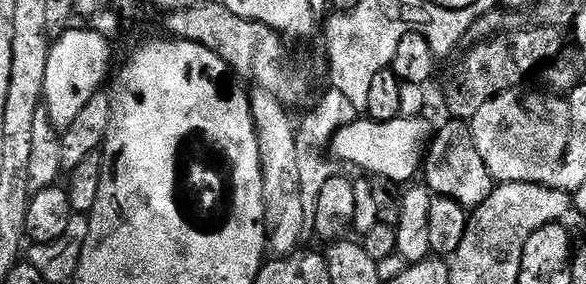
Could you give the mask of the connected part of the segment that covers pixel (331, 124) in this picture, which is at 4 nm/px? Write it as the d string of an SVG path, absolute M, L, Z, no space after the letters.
M334 87L327 88L326 91L318 105L302 121L299 120L295 130L296 163L299 164L300 199L303 200L304 212L304 230L301 237L304 241L315 236L316 203L319 202L321 188L328 183L328 179L336 175L335 164L329 158L324 159L322 151L324 155L324 150L340 128L354 123L360 117L360 110L349 102L345 94L341 94Z

